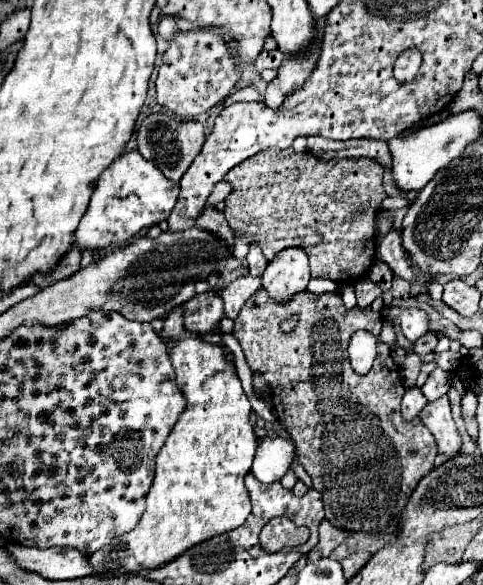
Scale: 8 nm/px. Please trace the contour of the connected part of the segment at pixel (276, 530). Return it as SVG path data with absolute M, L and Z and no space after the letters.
M275 517L261 531L261 547L265 551L281 551L285 547L303 545L309 539L310 531L297 526L287 517Z

